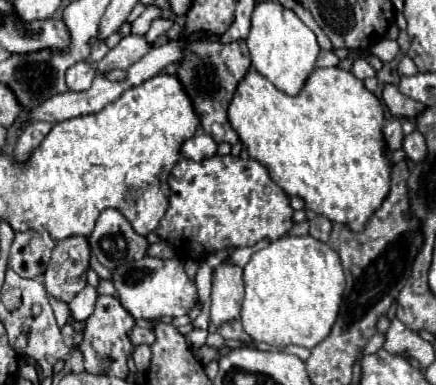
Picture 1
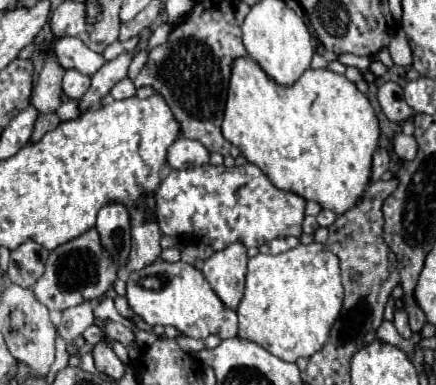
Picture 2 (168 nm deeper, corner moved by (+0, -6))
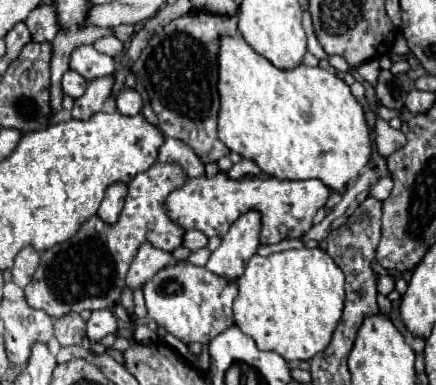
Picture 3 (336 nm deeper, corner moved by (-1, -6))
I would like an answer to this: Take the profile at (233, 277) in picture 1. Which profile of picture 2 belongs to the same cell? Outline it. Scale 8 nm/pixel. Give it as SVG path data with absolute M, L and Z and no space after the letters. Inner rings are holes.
M233 243L227 249L213 253L201 269L211 289L217 293L227 309L237 309L237 303L241 301L245 289L245 251L247 249L241 243Z

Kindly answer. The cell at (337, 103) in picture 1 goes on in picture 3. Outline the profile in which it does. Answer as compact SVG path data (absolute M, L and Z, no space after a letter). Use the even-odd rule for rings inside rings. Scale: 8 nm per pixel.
M222 37L218 51L218 137L230 149L258 163L276 179L320 179L332 191L342 193L350 179L356 179L370 159L370 135L362 105L352 97L350 87L322 67L300 63L294 69L278 69L258 55L242 37Z

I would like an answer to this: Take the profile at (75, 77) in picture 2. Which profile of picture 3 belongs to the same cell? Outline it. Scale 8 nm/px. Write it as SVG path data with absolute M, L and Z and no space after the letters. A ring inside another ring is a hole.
M70 69L70 71L64 73L64 77L62 77L62 89L64 89L64 93L70 95L72 99L82 97L84 91L86 91L86 87L88 87L86 79L84 79L82 75L78 75L76 71Z

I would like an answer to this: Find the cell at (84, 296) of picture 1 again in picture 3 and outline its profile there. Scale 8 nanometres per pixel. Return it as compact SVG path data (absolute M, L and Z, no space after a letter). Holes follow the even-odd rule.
M68 313L54 321L54 337L62 347L80 345L86 335L86 323L78 313Z

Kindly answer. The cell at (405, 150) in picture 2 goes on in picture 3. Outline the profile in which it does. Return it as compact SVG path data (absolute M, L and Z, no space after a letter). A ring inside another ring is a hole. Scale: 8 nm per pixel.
M382 117L376 119L376 147L382 157L390 157L394 151L406 145L406 135L400 129L392 129Z

